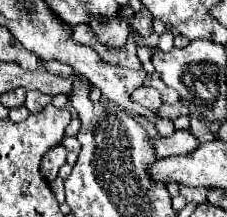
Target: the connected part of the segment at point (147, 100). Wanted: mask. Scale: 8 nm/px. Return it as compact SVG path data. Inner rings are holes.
M147 86L135 88L133 94L131 94L131 100L137 102L137 104L141 104L141 106L145 106L145 108L149 108L149 110L153 110L153 112L159 112L159 106L161 106L161 94L159 94L159 90L147 88Z

